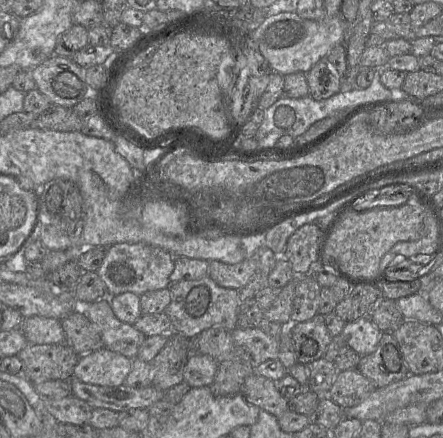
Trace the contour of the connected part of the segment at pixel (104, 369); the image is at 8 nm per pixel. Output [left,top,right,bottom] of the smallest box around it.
[73,347,132,386]

